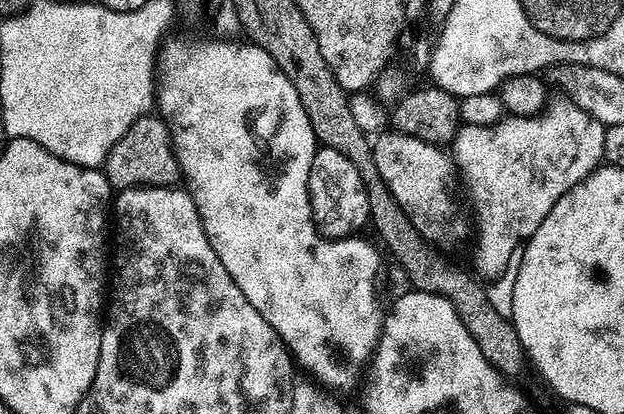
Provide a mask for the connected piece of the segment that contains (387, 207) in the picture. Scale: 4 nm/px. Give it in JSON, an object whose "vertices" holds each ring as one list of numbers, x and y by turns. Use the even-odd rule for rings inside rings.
{"vertices":[[375,172,375,175,371,175,371,179,364,179,362,184,365,185,366,197,369,198,369,223,374,227,378,237,381,239,380,244,384,247,384,250,395,259,400,269,405,273,408,283,414,290,421,292,429,292,434,295,445,296,452,305,454,305,455,311,462,318,462,324,468,329,470,336,477,341,477,347,481,349,481,353,484,354,485,359,489,361,494,368,497,368,499,374,507,379,514,379,513,377,522,373,524,367,527,367,527,358,524,353,524,347,521,345,520,338,517,337,516,327,512,325,511,320,503,317,501,313,494,309,490,304,487,290,484,284,478,279,473,279,469,274,463,273,453,267,451,267,445,260,439,257,433,257,432,248,430,244,427,244,424,239,417,234,413,229,412,222,409,221,404,213,404,210,397,205,396,199,391,193,389,193,388,186,385,185,381,179,380,173]]}

